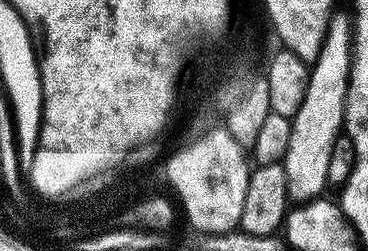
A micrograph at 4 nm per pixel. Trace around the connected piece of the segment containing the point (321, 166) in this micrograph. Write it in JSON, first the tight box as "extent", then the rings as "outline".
{"extent":[283,21,350,204],"outline":[[[329,21],[328,35],[324,47],[320,50],[310,70],[306,100],[302,100],[302,108],[291,118],[292,131],[290,132],[290,148],[286,148],[283,160],[286,172],[286,188],[289,199],[296,204],[305,204],[313,199],[319,199],[328,186],[328,165],[330,164],[330,148],[334,148],[334,140],[344,130],[344,97],[348,94],[348,72],[350,69],[350,26],[344,22]]]}

